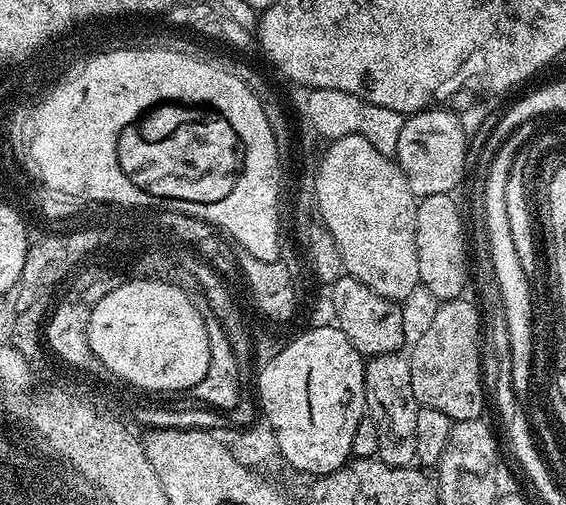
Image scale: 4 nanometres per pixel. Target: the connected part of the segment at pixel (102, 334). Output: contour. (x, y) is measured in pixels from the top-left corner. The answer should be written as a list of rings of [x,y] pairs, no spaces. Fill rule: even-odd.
[[[130,279],[107,293],[89,312],[87,341],[102,367],[110,370],[122,384],[132,379],[139,383],[141,391],[188,392],[209,368],[210,328],[205,328],[205,319],[193,299],[184,291],[184,286],[173,282],[153,279]]]

